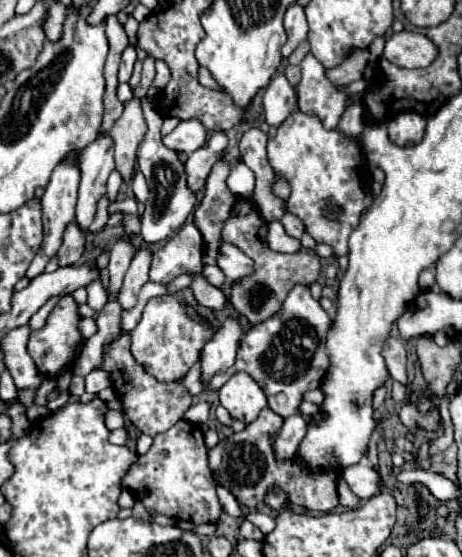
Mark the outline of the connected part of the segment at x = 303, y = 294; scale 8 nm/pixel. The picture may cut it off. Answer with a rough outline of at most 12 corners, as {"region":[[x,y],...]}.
{"region":[[306,285],[240,341],[234,367],[296,415],[330,367],[332,319]]}

